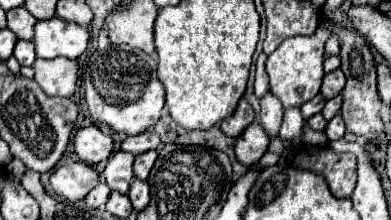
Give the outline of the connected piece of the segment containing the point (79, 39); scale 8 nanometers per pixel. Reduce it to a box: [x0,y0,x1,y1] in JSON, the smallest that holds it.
[32,17,88,59]

